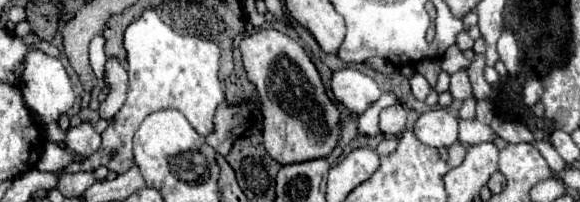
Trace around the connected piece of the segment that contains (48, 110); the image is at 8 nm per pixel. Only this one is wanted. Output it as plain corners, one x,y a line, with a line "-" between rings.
35,47
29,49
27,53
27,59
25,59
25,69
23,69
23,75
21,75
21,91
23,91
23,97
25,97
25,105
39,117
41,125
43,125
43,131
47,135
47,141
63,147
65,143
65,135
67,131
63,131
59,127
59,117
65,115
73,103
75,103
75,93
73,93
73,87
71,87
71,79
61,63
61,59
57,57
51,57

